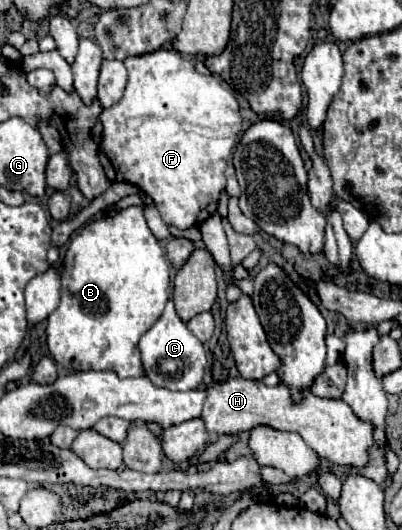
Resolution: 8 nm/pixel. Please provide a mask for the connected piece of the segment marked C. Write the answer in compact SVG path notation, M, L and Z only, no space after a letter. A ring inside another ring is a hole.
M171 299L167 301L167 307L163 315L157 319L157 323L141 337L139 349L141 349L145 375L151 379L153 385L171 391L189 391L189 389L197 389L203 383L203 375L207 367L207 355L203 343L177 317Z

